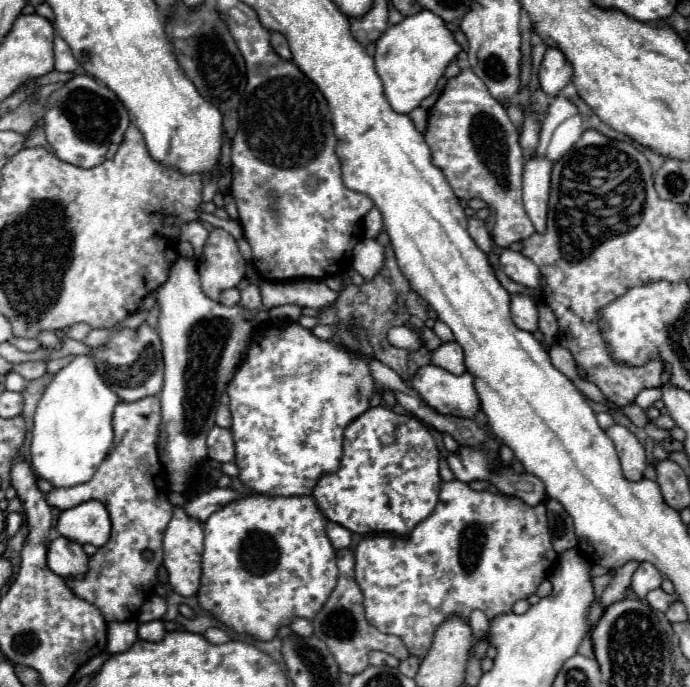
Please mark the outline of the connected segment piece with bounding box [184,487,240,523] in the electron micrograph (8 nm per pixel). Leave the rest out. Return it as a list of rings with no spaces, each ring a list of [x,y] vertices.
[[[214,487],[212,491],[208,493],[200,493],[196,497],[192,497],[186,505],[184,505],[184,511],[188,517],[196,519],[196,521],[206,521],[212,511],[218,511],[220,507],[224,507],[224,503],[230,503],[232,499],[238,499],[240,495],[232,489],[220,489],[220,487]]]

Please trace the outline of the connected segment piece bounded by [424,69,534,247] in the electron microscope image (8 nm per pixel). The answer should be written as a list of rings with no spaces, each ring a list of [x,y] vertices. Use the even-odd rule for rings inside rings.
[[[464,69],[458,77],[446,83],[440,99],[428,113],[428,129],[424,131],[424,139],[432,151],[432,163],[444,173],[448,185],[456,193],[458,199],[482,199],[496,211],[496,225],[492,229],[492,239],[500,247],[508,247],[522,239],[528,239],[534,233],[532,221],[528,219],[522,205],[522,167],[524,157],[518,145],[518,131],[514,123],[508,119],[506,109],[498,103],[490,91],[484,87],[484,81],[478,79],[470,69]]]

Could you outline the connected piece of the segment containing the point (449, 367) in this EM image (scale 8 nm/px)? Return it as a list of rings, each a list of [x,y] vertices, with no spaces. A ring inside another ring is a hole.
[[[456,341],[442,343],[432,353],[432,363],[446,369],[446,371],[452,371],[452,373],[464,373],[466,371],[466,367],[464,367],[464,351]]]

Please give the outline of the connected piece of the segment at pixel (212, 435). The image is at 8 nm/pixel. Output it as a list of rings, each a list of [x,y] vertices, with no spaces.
[[[212,427],[208,433],[208,457],[214,461],[234,461],[234,443],[232,443],[232,433],[230,429],[222,427]]]

